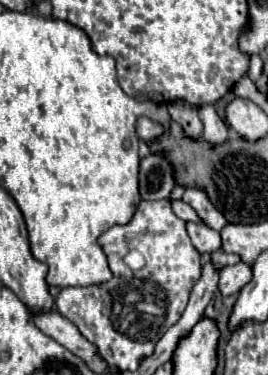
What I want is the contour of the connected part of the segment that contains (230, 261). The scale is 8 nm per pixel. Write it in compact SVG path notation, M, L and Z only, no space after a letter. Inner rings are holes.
M222 251L212 253L212 263L216 265L216 269L222 269L224 265L234 265L238 261L240 261L240 257L236 257L234 253L222 253Z

